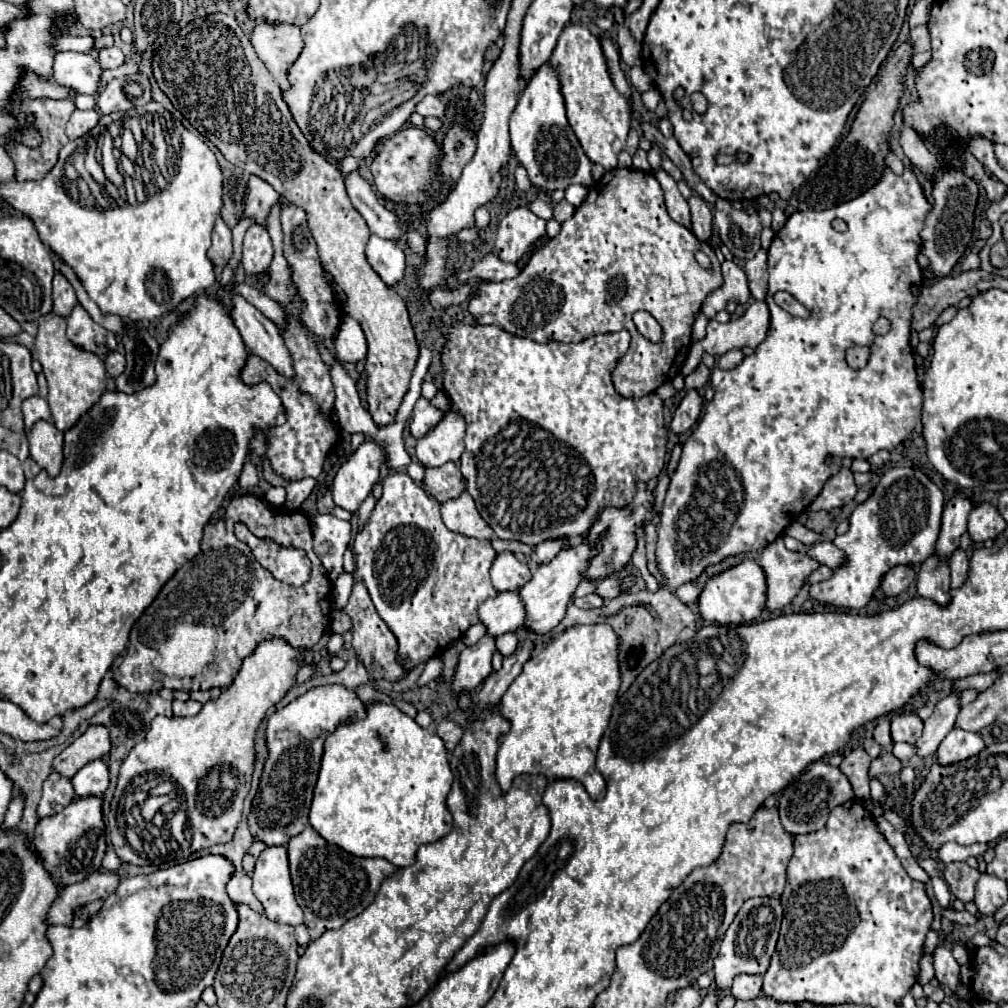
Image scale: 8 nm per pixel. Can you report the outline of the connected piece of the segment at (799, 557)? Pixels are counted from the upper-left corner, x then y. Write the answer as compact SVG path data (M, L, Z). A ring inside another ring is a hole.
M783 535L769 543L759 557L759 563L767 575L767 603L771 611L783 609L791 603L791 599L805 585L807 577L819 569L819 561L809 557L807 553L789 551L783 543Z

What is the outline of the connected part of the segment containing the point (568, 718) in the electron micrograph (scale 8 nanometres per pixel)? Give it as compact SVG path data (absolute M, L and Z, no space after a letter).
M607 623L595 625L573 625L557 635L547 647L537 651L525 667L523 673L511 683L501 699L501 713L511 721L511 731L501 737L497 751L497 781L503 791L511 787L511 781L523 773L543 773L549 781L553 779L577 779L585 785L593 799L601 799L607 791L603 775L595 767L595 757L599 741L609 725L611 711L617 701L617 691L621 687L619 679L619 635Z

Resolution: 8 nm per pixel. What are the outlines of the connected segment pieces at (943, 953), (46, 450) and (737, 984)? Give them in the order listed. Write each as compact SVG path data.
M937 945L935 953L933 953L933 965L935 965L935 977L939 979L939 983L947 985L953 993L957 993L961 979L959 979L959 963L953 959L951 949L947 949L945 945Z
M39 419L27 433L31 457L51 475L57 477L63 463L63 433L51 423Z
M737 975L731 987L731 995L741 1001L751 1001L761 995L763 979L759 975Z

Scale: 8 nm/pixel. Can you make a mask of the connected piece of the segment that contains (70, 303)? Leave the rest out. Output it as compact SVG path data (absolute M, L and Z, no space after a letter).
M55 273L55 279L53 279L53 311L67 317L71 313L71 309L75 307L75 303L77 303L77 297L75 297L71 283L61 273Z

